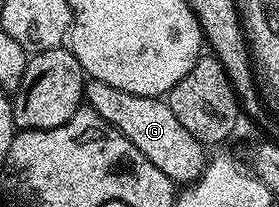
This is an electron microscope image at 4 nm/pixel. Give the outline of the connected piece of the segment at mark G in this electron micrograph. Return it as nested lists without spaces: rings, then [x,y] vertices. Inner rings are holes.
[[[91,80],[85,86],[84,98],[87,106],[102,117],[111,127],[118,129],[146,157],[146,161],[158,165],[166,177],[177,185],[187,185],[203,173],[206,166],[205,144],[199,143],[174,117],[174,109],[163,98],[155,95],[131,95],[122,89],[107,87],[102,81]]]

